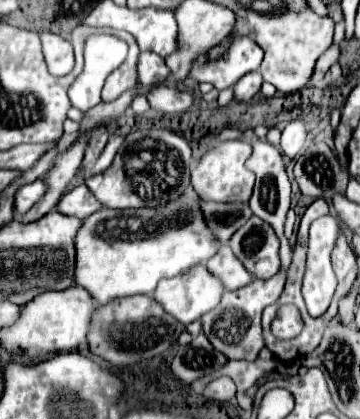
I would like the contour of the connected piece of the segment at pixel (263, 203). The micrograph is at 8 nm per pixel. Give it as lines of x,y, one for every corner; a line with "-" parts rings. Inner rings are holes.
256,142
254,144
254,152
246,164
254,174
256,174
256,186
254,186
254,194
250,198
250,208
252,212
262,218
264,222
270,222
278,234
278,238
284,236
284,222
286,222
286,212
290,208
290,182
286,176
286,166
284,166
284,158
282,152
272,146
270,142

